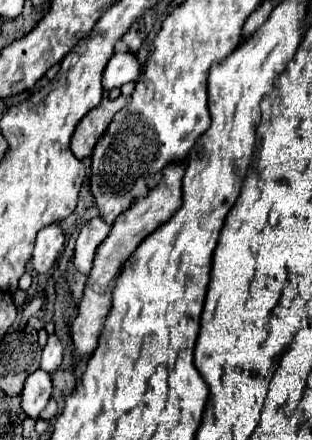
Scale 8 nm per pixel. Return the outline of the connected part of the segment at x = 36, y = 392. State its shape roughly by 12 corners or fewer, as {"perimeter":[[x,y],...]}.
{"perimeter":[[37,369],[25,381],[21,409],[39,417],[51,397],[51,375]]}

